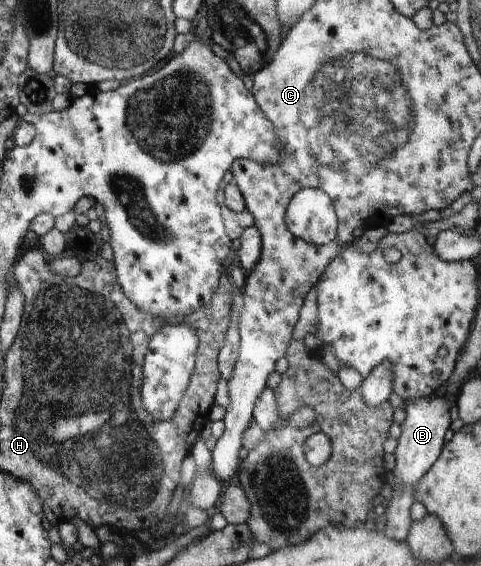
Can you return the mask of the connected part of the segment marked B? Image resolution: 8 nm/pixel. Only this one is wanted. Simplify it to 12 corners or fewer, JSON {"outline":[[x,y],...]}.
{"outline":[[447,398],[405,400],[385,536],[406,540],[415,483],[443,453]]}

